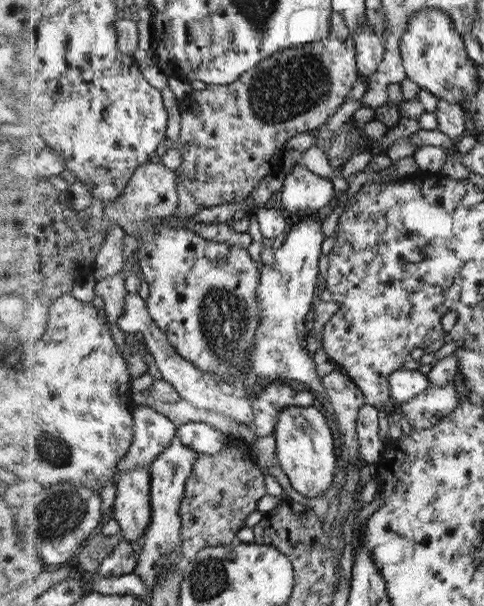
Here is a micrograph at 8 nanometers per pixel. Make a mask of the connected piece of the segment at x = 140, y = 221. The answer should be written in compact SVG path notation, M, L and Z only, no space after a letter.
M153 160L138 168L138 172L134 174L134 180L130 182L130 186L126 188L122 198L106 204L104 213L109 220L123 227L125 233L124 242L128 240L128 236L137 237L143 225L146 225L148 221L174 217L178 212L178 206L180 206L176 180L178 180L178 176L172 168Z

